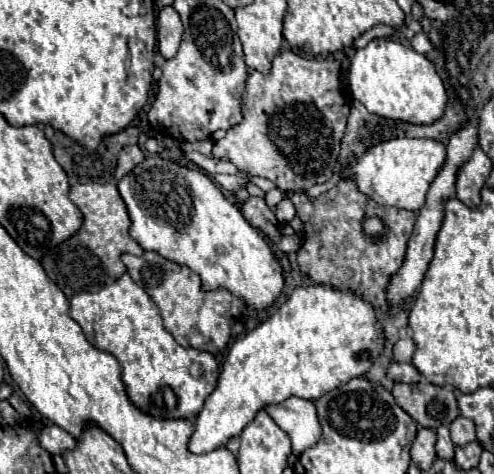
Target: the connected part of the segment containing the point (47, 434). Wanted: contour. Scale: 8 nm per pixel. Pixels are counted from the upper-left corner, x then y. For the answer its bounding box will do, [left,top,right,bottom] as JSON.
[40,424,76,454]

